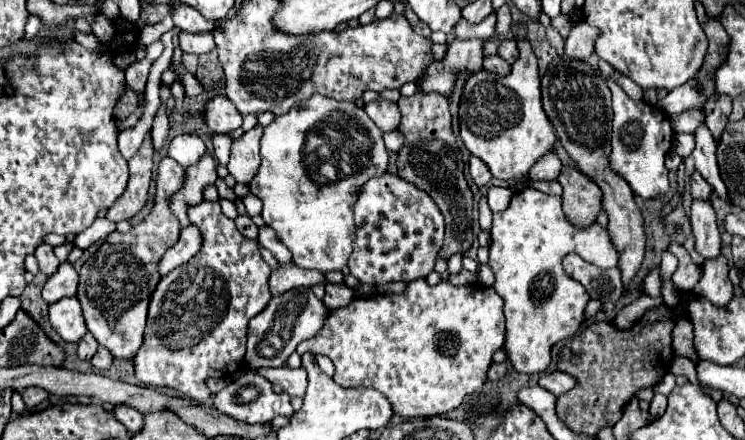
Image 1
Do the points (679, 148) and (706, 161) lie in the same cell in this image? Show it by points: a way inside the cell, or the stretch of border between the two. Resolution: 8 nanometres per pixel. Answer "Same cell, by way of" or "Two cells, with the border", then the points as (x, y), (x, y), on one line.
Two cells, with the border (692, 155), (692, 152), (695, 148), (695, 138), (693, 134)

